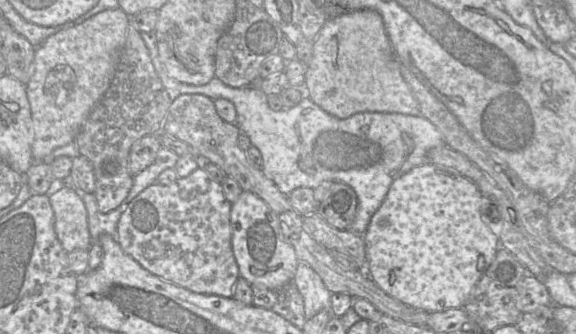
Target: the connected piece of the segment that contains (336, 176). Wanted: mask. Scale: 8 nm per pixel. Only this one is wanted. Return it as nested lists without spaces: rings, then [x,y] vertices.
[[[141,32],[141,37],[149,50],[155,71],[171,101],[182,94],[201,94],[213,101],[224,98],[231,101],[236,109],[236,125],[250,139],[262,156],[262,170],[271,179],[280,192],[288,195],[294,189],[307,187],[315,189],[323,181],[339,181],[350,186],[356,193],[358,207],[354,221],[347,229],[353,234],[363,236],[374,213],[384,201],[391,184],[411,169],[428,164],[429,152],[445,145],[439,130],[423,116],[411,116],[398,113],[362,112],[346,119],[336,118],[316,105],[309,97],[303,97],[300,103],[281,111],[272,110],[267,95],[257,87],[234,88],[224,84],[216,76],[205,85],[189,85],[170,78],[159,60],[155,32]]]

